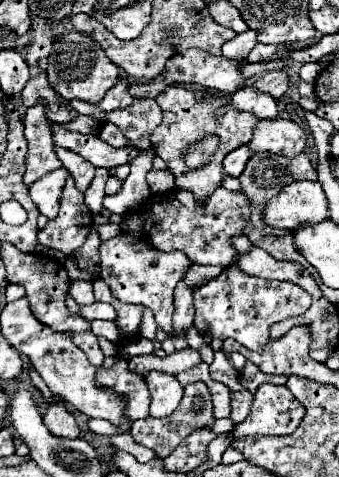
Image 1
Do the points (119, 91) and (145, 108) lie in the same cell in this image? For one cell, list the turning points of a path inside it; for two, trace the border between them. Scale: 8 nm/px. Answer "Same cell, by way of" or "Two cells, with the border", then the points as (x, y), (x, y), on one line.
Two cells, with the border (98, 104), (101, 110), (105, 111), (105, 113), (112, 113), (117, 109), (126, 109), (127, 107), (129, 107), (129, 105), (133, 104), (134, 99)

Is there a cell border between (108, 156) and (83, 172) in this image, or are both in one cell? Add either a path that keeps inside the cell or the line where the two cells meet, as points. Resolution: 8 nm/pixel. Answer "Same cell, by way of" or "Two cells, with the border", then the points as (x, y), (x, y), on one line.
Two cells, with the border (56, 147), (74, 151), (96, 168)

